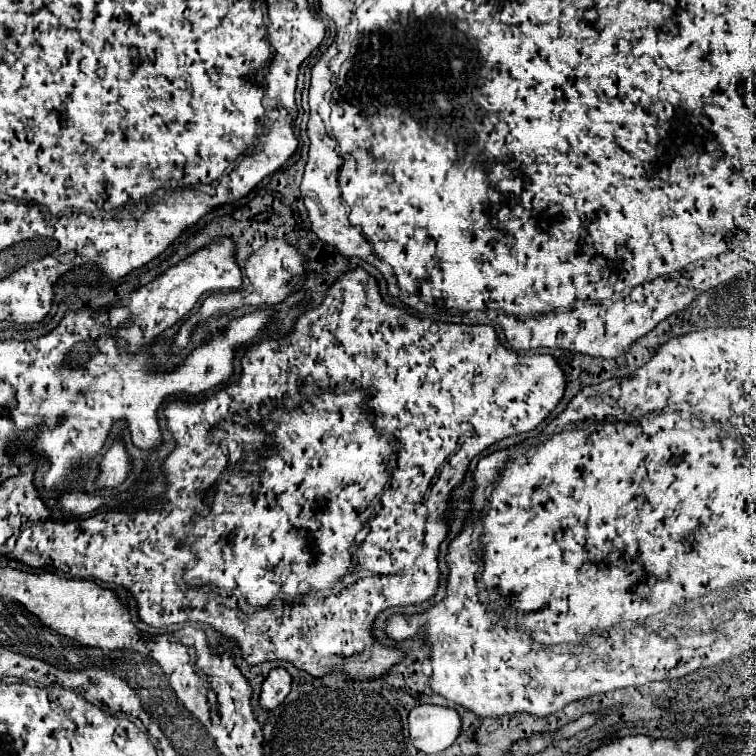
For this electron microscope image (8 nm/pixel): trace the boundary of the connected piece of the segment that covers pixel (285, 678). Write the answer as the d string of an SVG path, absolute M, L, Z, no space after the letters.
M275 668L269 672L269 676L261 686L259 702L263 708L273 710L285 700L289 690L291 690L291 674L285 668Z

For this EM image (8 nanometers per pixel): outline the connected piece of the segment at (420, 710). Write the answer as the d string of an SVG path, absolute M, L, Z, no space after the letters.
M419 704L409 712L409 738L425 754L437 754L449 748L459 736L461 718L453 708Z

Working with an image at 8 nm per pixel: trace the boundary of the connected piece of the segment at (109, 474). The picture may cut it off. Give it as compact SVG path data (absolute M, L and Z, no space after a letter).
M113 444L113 448L103 455L101 470L103 470L103 478L97 480L99 488L115 488L127 478L129 456L123 444Z

